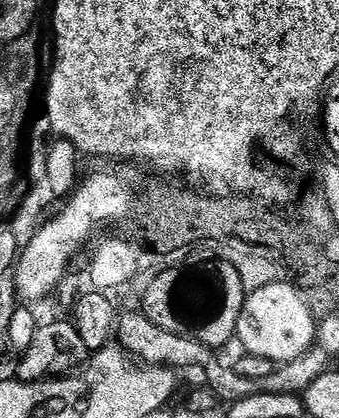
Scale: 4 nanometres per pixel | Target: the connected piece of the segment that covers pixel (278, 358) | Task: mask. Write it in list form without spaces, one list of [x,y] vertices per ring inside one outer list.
[[[276,281],[256,286],[245,298],[235,328],[236,342],[248,356],[265,358],[276,365],[287,364],[311,349],[317,320],[308,309],[301,292],[292,283]]]

